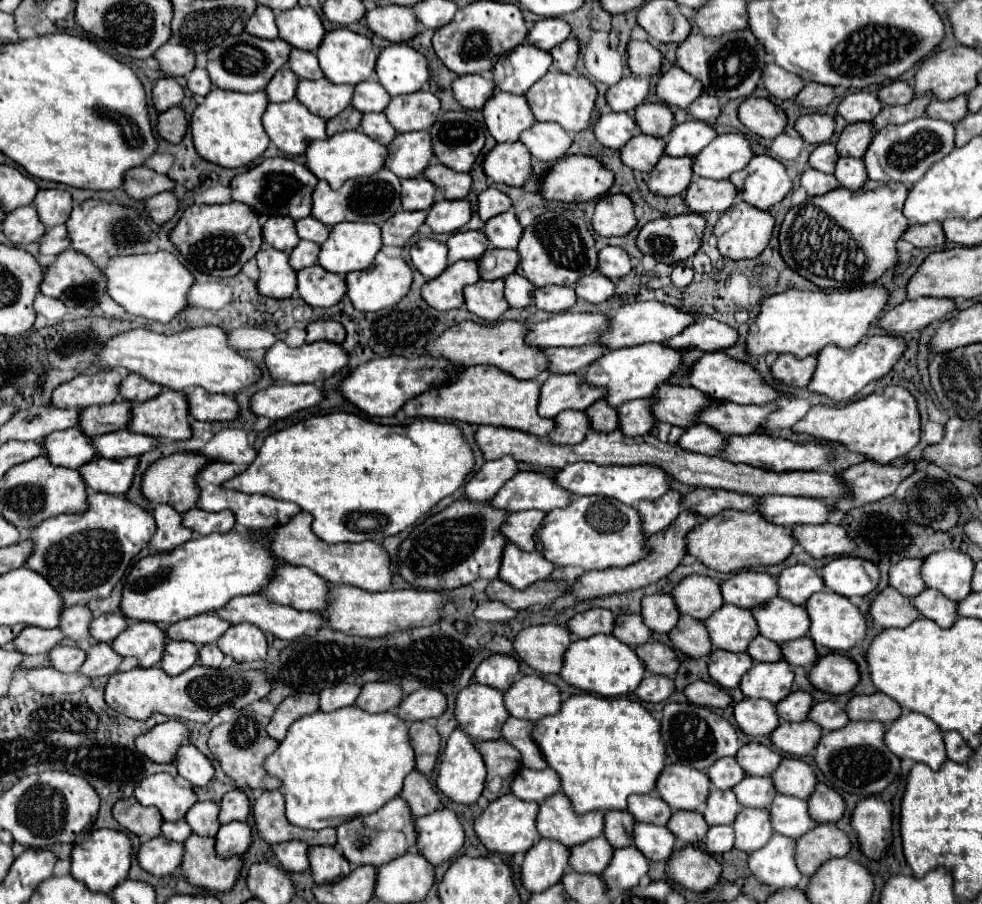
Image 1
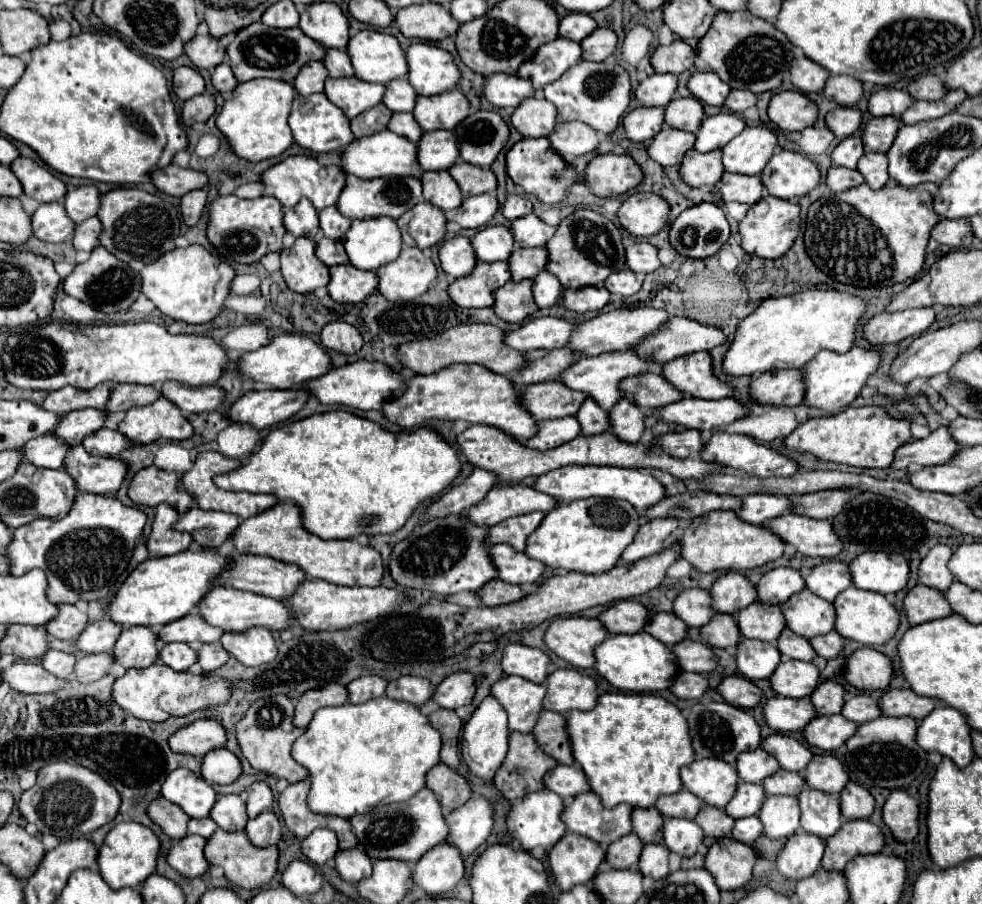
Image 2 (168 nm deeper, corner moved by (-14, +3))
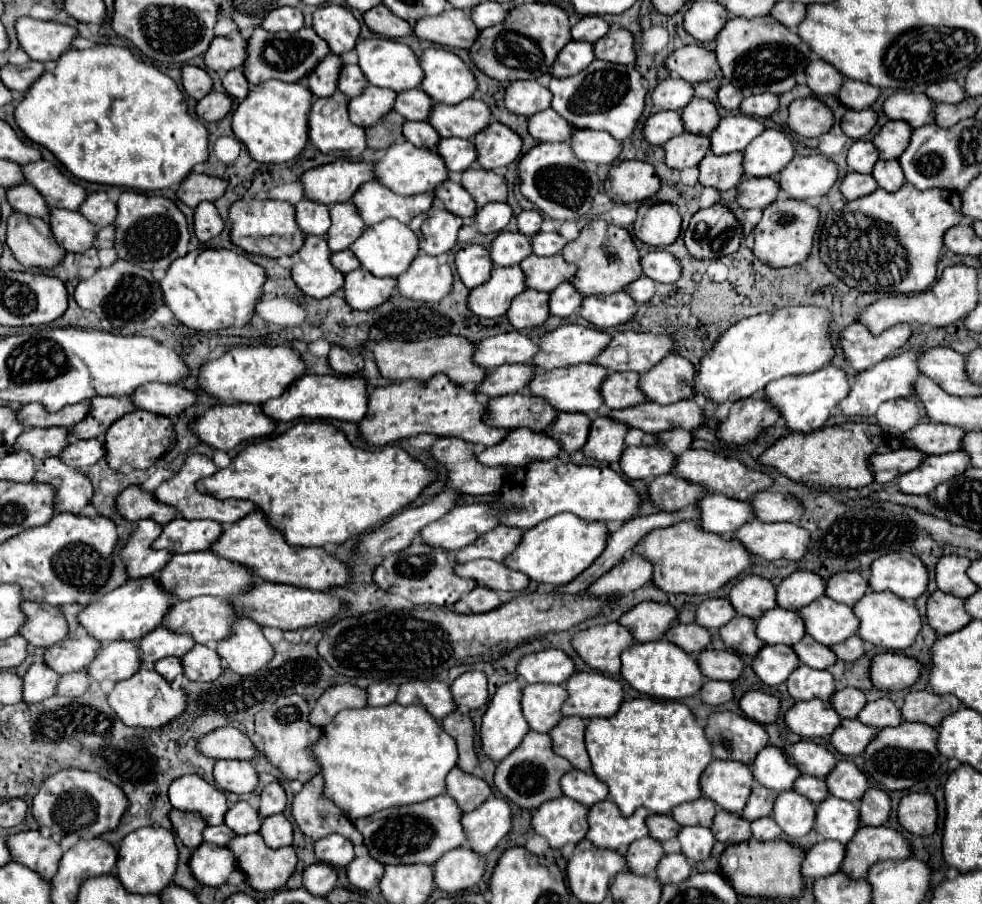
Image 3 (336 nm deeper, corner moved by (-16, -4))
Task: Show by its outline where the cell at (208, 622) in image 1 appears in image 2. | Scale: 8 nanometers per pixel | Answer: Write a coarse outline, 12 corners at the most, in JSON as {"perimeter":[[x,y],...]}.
{"perimeter":[[196,612],[164,624],[164,644],[218,642],[224,634]]}

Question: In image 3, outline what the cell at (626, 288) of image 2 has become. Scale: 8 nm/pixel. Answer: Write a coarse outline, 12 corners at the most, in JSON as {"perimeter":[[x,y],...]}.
{"perimeter":[[640,277],[624,291],[636,301],[646,303],[656,291],[656,283]]}

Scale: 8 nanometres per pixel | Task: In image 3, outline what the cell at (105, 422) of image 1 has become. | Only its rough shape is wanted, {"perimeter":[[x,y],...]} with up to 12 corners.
{"perimeter":[[68,427],[28,429],[16,441],[36,459],[68,447]]}

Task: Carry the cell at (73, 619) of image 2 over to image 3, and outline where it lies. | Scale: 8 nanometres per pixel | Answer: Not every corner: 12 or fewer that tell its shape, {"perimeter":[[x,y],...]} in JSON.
{"perimeter":[[24,601],[30,645],[52,647],[68,637],[60,607]]}

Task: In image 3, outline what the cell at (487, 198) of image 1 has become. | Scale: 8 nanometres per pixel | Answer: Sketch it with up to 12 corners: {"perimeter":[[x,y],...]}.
{"perimeter":[[522,211],[518,231],[532,237],[540,231],[538,211]]}

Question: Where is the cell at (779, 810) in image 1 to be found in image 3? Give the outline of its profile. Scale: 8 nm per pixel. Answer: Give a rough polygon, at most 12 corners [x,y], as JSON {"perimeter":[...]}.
{"perimeter":[[826,797],[816,805],[822,839],[848,843],[858,829],[858,805]]}

